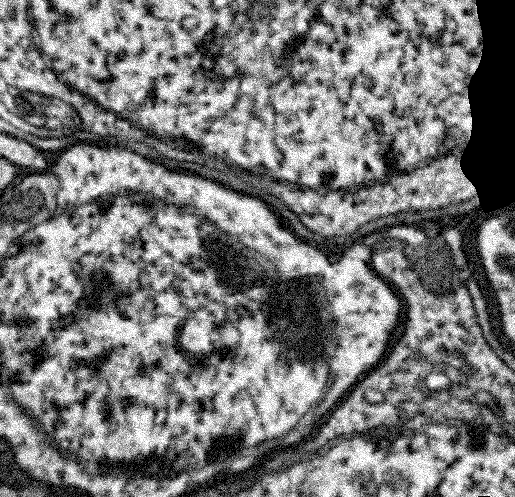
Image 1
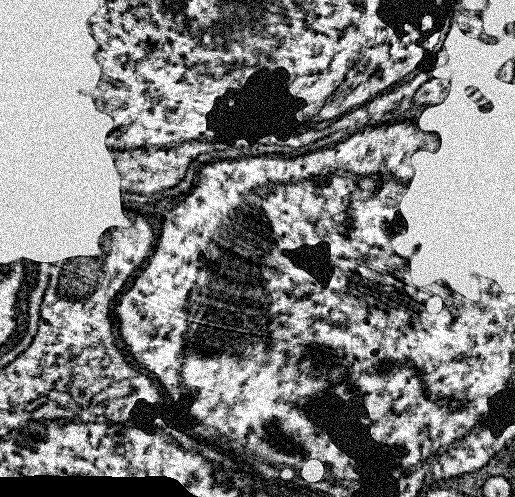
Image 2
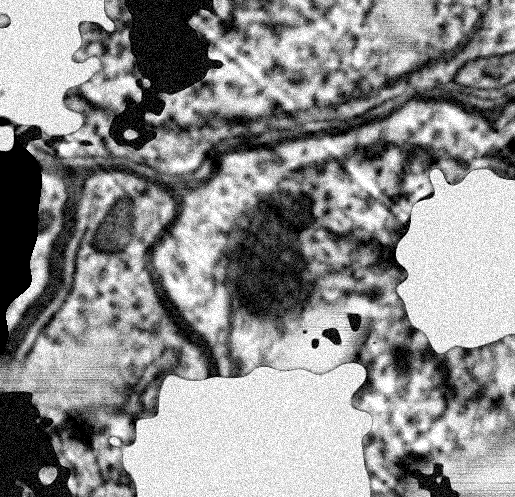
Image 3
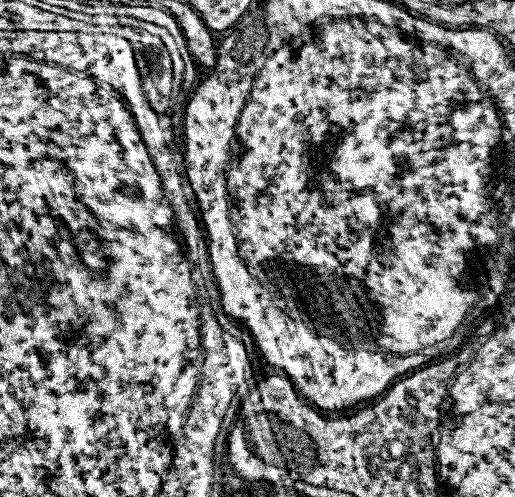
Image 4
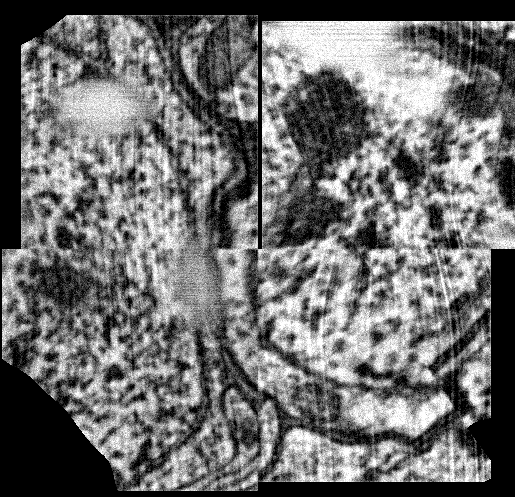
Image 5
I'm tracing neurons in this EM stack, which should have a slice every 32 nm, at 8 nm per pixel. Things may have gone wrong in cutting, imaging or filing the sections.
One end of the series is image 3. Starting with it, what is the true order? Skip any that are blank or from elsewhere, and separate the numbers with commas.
3, 2, 5, 4, 1

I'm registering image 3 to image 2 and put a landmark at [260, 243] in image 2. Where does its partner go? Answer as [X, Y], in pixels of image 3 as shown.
[297, 219]

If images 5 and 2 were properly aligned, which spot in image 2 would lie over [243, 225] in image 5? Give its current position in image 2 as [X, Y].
[229, 169]

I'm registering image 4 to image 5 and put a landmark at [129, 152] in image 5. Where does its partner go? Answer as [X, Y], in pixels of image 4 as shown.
[152, 407]

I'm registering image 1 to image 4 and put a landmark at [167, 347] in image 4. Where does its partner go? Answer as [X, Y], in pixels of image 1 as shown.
[308, 151]

